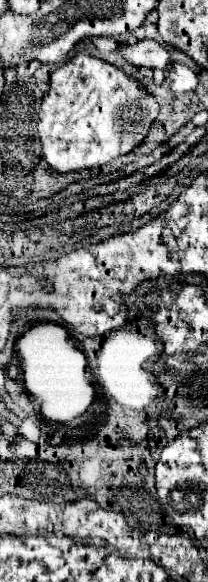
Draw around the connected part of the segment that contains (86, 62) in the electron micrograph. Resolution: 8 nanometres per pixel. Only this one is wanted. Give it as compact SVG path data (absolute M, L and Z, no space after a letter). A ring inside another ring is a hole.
M78 52L72 60L68 60L64 66L50 74L50 90L40 104L38 132L42 140L44 160L58 172L98 168L102 164L108 164L114 158L128 154L144 140L152 120L158 116L158 108L160 106L154 100L154 96L148 94L138 82L128 78L122 70L86 52Z

